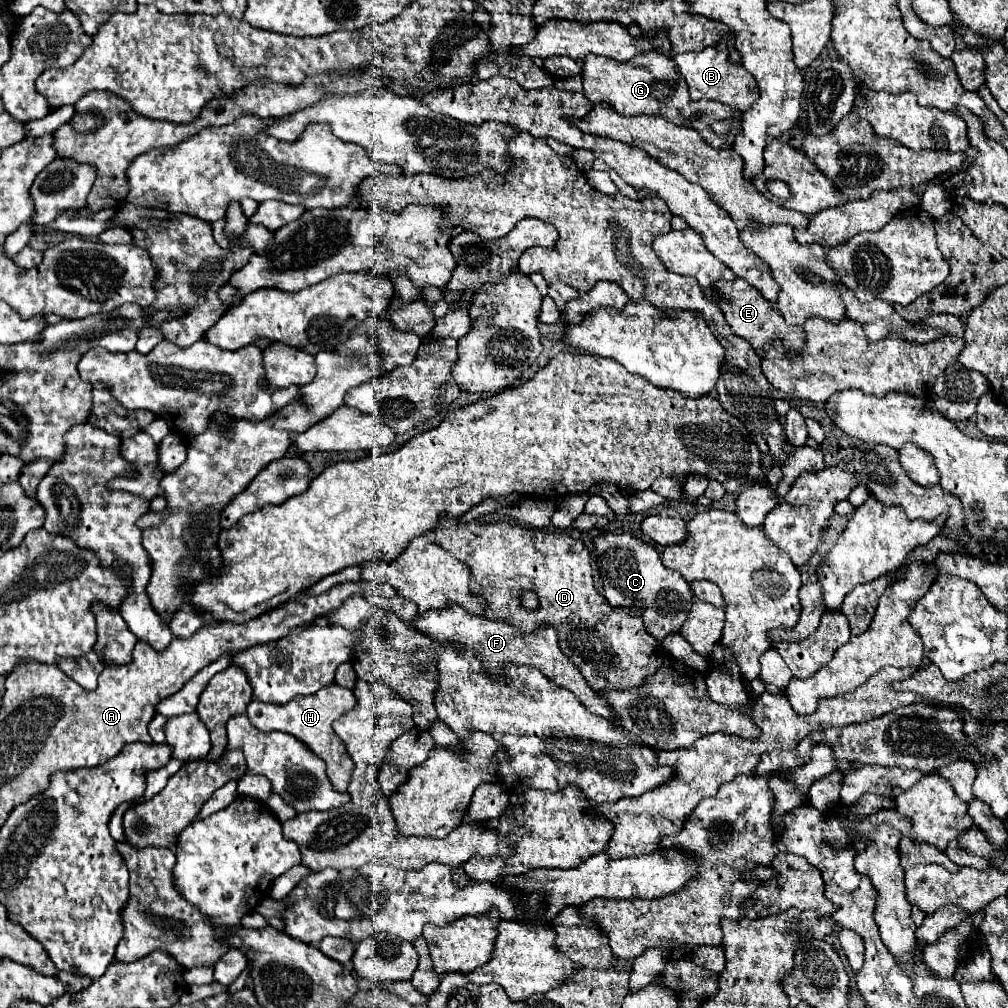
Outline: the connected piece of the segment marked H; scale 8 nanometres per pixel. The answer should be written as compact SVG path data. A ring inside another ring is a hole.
M333 682L331 686L325 686L323 690L311 694L311 696L299 696L299 698L293 698L291 702L287 702L287 704L265 704L265 702L259 702L259 700L251 700L249 706L247 706L247 718L251 720L251 724L255 728L259 728L263 732L279 730L279 732L293 734L297 740L301 740L309 750L313 750L325 762L325 766L327 766L325 772L327 772L331 784L335 786L335 790L337 792L347 792L349 778L351 778L351 772L353 772L353 762L347 756L339 736L335 736L335 732L331 728L331 722L337 720L343 712L351 710L351 706L355 706L355 704L357 704L355 694Z

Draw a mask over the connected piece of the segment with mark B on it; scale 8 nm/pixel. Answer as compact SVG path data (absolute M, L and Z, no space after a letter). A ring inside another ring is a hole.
M719 46L705 48L701 52L685 52L675 56L673 62L689 86L691 100L715 100L733 106L739 112L745 112L755 102L755 98L759 98L759 86L755 86L755 78L751 78L751 74L747 74L741 64L729 64L727 48L723 48L721 52Z

